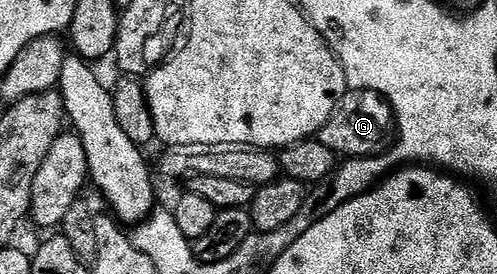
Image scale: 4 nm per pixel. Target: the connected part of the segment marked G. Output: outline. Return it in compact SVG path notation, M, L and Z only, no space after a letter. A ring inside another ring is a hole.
M356 88L347 91L335 113L325 122L317 139L339 158L378 156L392 147L397 135L395 111L389 106L386 96Z

